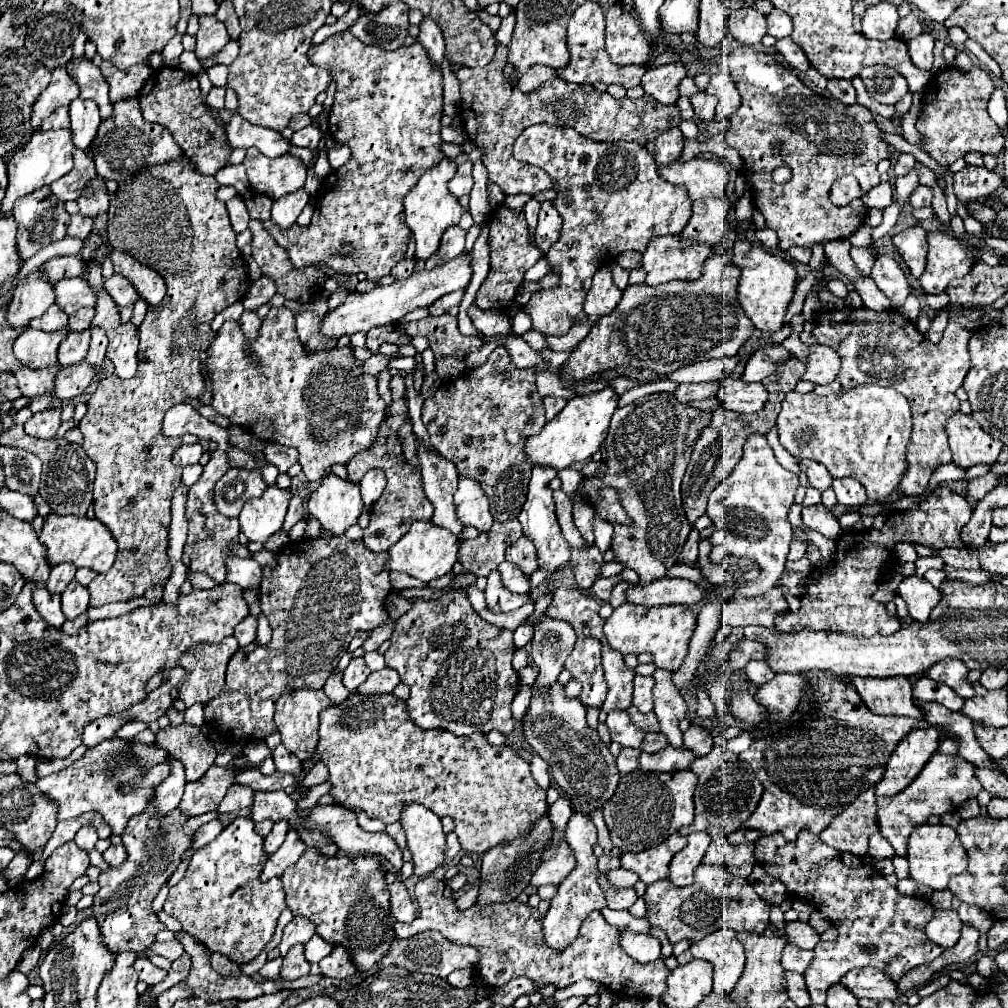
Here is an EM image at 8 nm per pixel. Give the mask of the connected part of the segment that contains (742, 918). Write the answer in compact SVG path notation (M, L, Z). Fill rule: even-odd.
M700 864L694 872L694 884L686 886L686 888L676 888L672 886L670 880L660 880L648 886L646 894L646 920L650 922L650 926L658 926L666 932L670 944L676 944L682 938L688 938L690 942L696 942L700 938L704 938L706 934L718 930L718 928L732 928L732 930L754 930L754 932L762 932L766 928L766 922L770 918L770 910L766 906L766 902L752 890L752 886L746 882L746 878L738 878L732 876L728 872L728 868L724 866L704 866Z

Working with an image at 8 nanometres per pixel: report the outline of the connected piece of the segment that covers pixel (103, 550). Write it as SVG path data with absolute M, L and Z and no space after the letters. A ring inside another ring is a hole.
M48 514L40 530L40 542L46 546L46 560L52 566L70 562L76 568L92 568L98 574L104 574L112 568L116 558L116 540L100 520L78 518L78 516L56 516Z

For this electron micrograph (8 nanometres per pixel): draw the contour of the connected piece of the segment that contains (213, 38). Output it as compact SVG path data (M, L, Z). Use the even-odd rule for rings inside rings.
M202 16L200 18L200 30L196 34L196 56L198 60L214 58L230 40L228 30L224 22L220 22L216 16Z

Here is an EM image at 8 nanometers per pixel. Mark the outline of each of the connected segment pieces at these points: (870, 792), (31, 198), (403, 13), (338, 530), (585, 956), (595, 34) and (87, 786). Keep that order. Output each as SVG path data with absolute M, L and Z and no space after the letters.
M870 786L842 814L832 818L820 838L838 852L864 856L868 852L868 838L874 832L878 832L878 816L874 788Z
M48 186L36 190L34 194L28 194L20 200L16 200L12 214L18 222L18 236L16 236L16 248L18 248L18 256L22 262L26 262L28 258L32 258L38 250L46 248L48 244L60 240L66 236L66 226L70 222L68 212L64 210L64 202L60 202Z
M394 2L380 14L360 14L358 20L344 32L352 34L364 44L376 44L384 50L396 50L408 36L408 10L410 8L404 2Z
M328 474L308 500L308 512L322 524L322 530L334 536L344 536L346 530L356 524L362 508L364 502L358 484L334 474Z
M424 876L414 888L420 914L416 920L404 924L396 922L392 930L398 938L410 938L424 930L438 930L444 938L456 944L474 946L480 954L476 976L488 988L500 988L512 978L526 976L536 982L536 990L542 990L548 984L556 988L570 986L582 978L600 982L612 994L630 994L644 998L662 998L667 989L666 979L669 970L662 960L640 964L620 946L620 932L612 928L600 912L592 912L580 928L578 938L566 950L556 952L544 944L544 938L538 934L538 912L530 910L528 904L508 902L508 904L474 904L466 910L460 910L454 898L444 898L444 882L434 876Z
M586 2L582 4L570 18L568 22L568 50L570 50L570 62L566 68L560 68L560 78L566 82L574 82L574 84L596 84L596 82L604 82L604 84L620 84L626 90L634 88L640 84L642 74L646 72L646 68L640 64L632 64L632 66L616 66L610 62L606 50L604 50L604 14L602 8L598 4Z
M108 738L94 748L88 748L80 760L46 778L40 778L36 784L40 792L50 794L50 798L58 802L58 820L78 818L86 812L100 812L106 824L112 828L112 834L120 836L128 820L148 806L152 794L156 792L156 786L160 786L160 782L168 778L168 770L170 758L146 770L136 762L130 740Z

